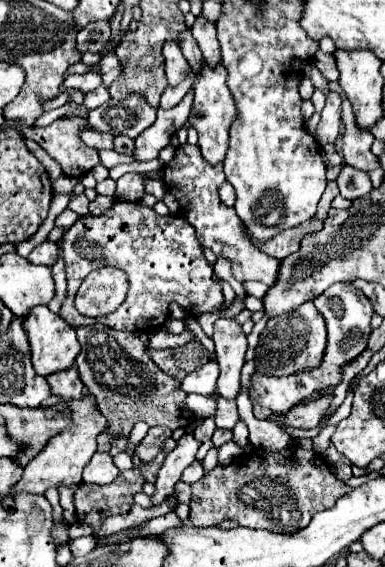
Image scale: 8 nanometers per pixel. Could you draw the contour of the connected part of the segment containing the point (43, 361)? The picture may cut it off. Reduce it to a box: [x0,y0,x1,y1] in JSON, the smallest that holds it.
[25,306,81,376]

